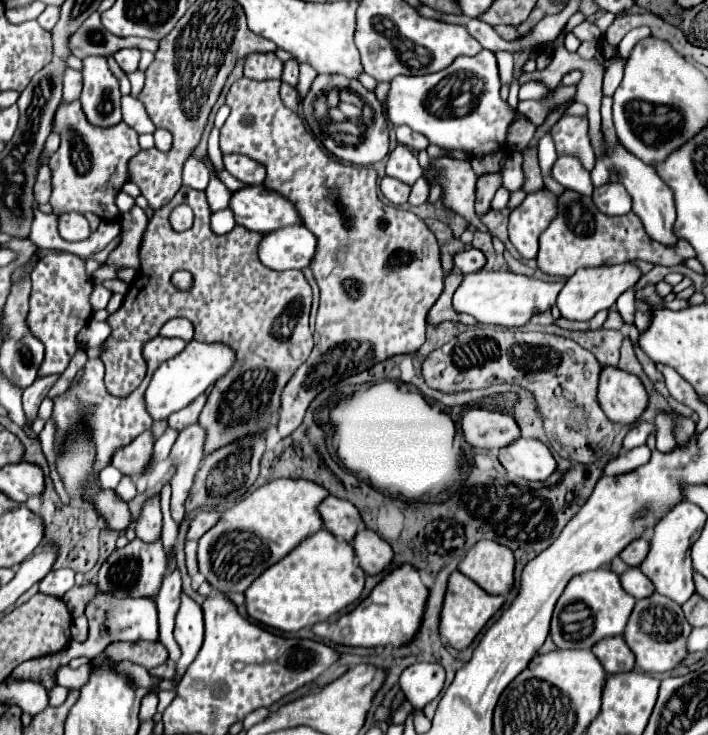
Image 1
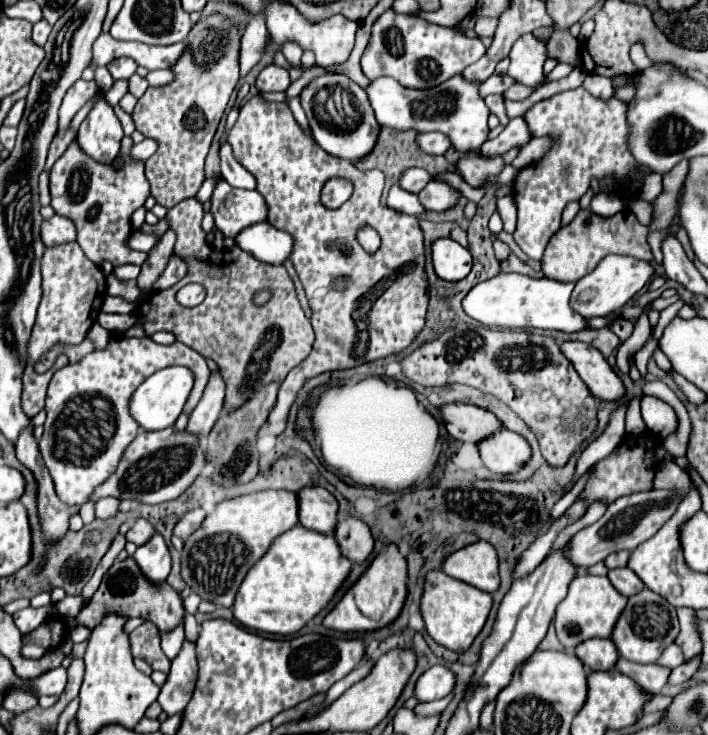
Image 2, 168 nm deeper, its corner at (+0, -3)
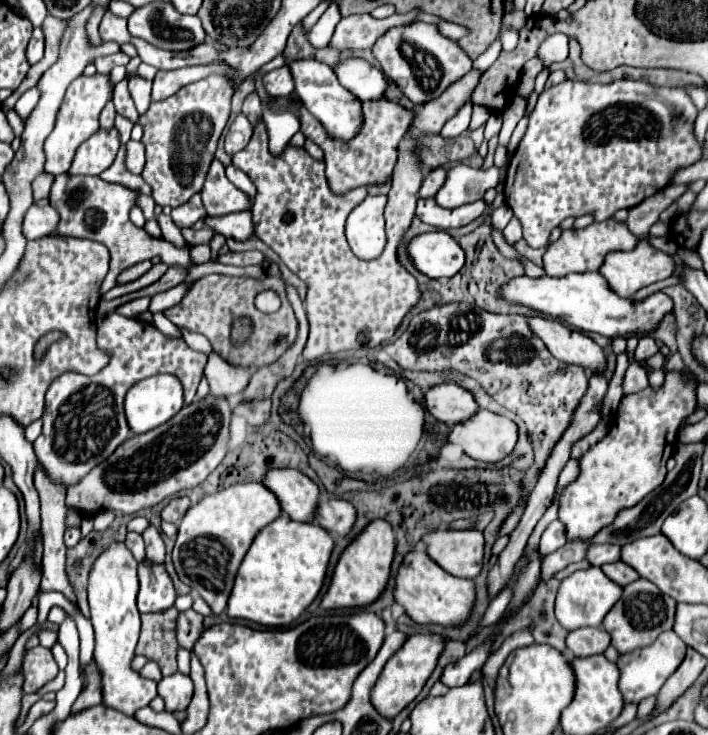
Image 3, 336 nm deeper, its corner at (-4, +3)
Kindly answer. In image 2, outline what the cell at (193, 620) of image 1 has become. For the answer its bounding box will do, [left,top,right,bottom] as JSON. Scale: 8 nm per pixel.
[158,640,198,716]

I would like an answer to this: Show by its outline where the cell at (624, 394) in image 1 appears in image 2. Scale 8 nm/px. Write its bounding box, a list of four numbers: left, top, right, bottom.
[558,340,624,400]

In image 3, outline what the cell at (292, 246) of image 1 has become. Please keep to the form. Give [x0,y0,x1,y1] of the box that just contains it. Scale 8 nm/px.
[206,212,254,240]

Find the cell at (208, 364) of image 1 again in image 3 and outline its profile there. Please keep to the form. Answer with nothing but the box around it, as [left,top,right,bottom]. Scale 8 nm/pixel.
[124,374,184,434]

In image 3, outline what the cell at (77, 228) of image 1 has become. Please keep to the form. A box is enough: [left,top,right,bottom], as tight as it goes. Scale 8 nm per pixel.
[24,206,60,240]

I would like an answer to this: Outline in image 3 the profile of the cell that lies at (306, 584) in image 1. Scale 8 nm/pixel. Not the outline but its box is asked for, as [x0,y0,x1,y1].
[226,514,334,627]

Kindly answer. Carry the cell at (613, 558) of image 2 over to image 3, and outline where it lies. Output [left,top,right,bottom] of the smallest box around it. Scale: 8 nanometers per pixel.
[586,544,620,566]

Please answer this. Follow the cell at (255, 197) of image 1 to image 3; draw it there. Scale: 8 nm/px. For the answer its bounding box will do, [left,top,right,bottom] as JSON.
[200,160,252,218]

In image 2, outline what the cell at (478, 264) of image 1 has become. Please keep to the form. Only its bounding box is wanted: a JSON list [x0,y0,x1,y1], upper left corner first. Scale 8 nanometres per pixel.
[432,238,472,282]

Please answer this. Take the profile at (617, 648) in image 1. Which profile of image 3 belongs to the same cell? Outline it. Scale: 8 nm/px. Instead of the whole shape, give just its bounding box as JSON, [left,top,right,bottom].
[566,628,610,658]

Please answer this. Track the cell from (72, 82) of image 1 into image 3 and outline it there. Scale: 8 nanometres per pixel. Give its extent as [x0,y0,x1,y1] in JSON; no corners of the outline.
[44,74,112,176]

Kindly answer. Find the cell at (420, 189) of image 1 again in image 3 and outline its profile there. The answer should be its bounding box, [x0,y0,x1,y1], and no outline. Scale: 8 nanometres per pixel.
[434,164,505,208]

